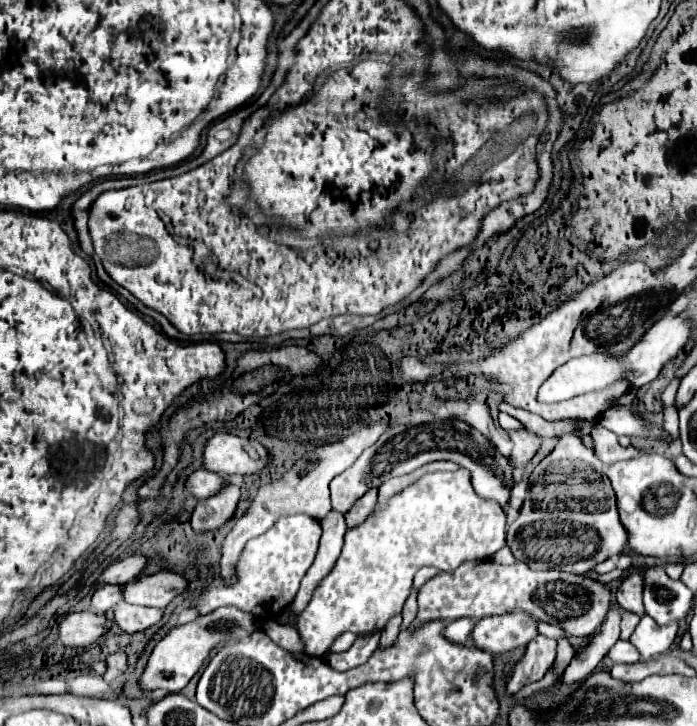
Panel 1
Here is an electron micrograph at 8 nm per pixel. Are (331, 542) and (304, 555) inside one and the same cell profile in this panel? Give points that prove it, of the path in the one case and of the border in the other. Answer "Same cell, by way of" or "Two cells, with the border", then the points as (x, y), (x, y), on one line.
Two cells, with the border (290, 608), (300, 589), (302, 578), (304, 578), (310, 566), (314, 563), (319, 548), (319, 539), (321, 539), (321, 533), (323, 533), (320, 521)

